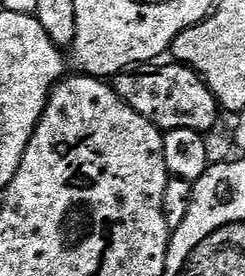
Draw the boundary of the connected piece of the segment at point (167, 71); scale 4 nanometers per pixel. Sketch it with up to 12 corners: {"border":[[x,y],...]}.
{"border":[[134,64],[115,93],[163,132],[212,131],[221,109],[186,64]]}

